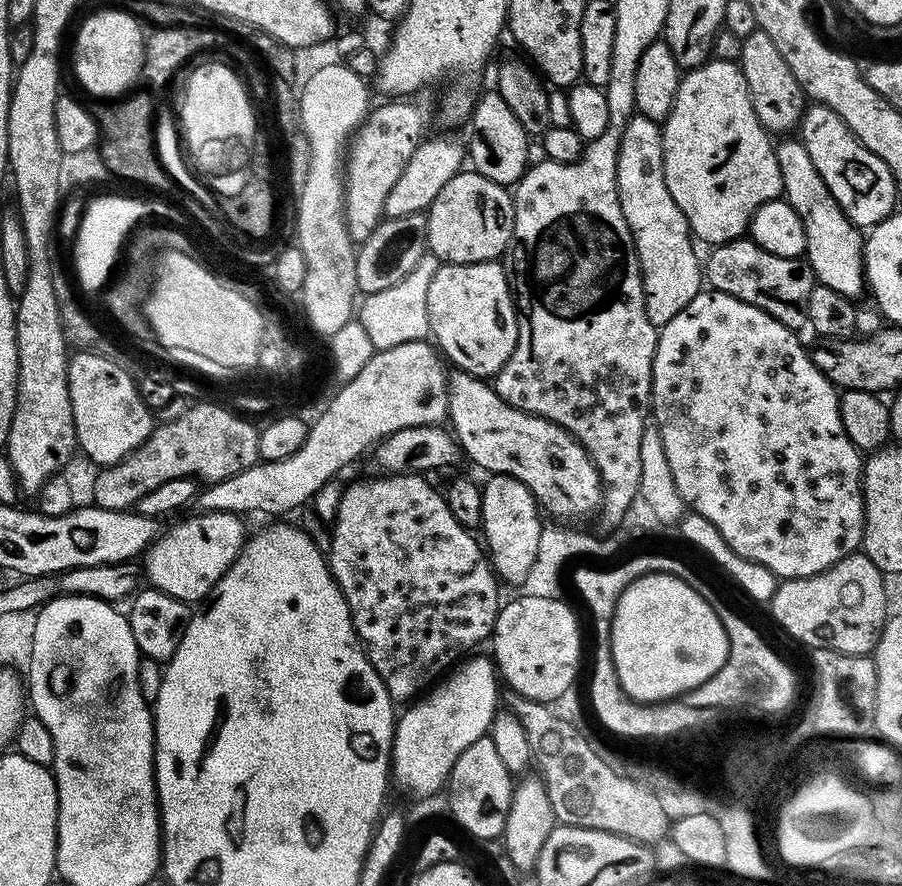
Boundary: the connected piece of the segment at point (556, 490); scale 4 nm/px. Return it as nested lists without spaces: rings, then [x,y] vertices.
[[[460,369],[448,375],[448,422],[459,449],[480,468],[491,475],[512,476],[531,490],[543,511],[558,518],[580,518],[601,505],[603,488],[597,468],[585,452],[585,448],[565,428],[552,420],[530,415],[511,407],[496,392],[495,387],[481,377],[472,376]]]

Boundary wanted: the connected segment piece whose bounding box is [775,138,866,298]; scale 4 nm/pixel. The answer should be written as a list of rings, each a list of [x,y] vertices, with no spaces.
[[[784,138],[775,145],[778,158],[778,170],[782,170],[782,196],[802,218],[802,226],[806,230],[806,259],[816,275],[817,281],[830,290],[838,290],[838,294],[849,298],[865,295],[864,278],[864,241],[861,229],[852,223],[852,219],[838,206],[834,194],[822,182],[822,174],[818,174],[818,166],[806,150],[799,138]]]

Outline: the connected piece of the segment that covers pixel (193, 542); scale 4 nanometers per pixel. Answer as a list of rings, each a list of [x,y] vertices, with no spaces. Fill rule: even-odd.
[[[202,512],[188,516],[161,531],[142,556],[142,572],[151,587],[179,600],[200,602],[230,570],[244,548],[246,531],[235,512]],[[196,600],[196,601],[195,601]]]

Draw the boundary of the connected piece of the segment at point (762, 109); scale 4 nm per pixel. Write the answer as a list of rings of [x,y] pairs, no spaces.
[[[757,30],[751,32],[749,36],[745,36],[738,63],[742,74],[746,78],[746,86],[750,90],[750,102],[754,106],[754,114],[760,119],[761,126],[770,134],[777,134],[776,132],[784,132],[780,134],[791,133],[788,131],[791,128],[793,131],[804,118],[806,97],[804,91],[800,88],[798,78],[794,78],[794,74],[790,74],[790,66],[786,66],[786,58],[782,58],[782,50],[778,50],[778,46],[774,46],[770,34]]]

